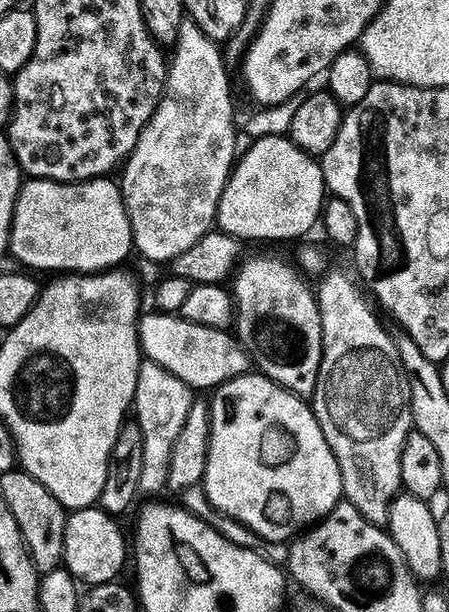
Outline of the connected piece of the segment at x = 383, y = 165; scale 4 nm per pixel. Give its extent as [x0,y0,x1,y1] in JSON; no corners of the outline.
[320,95,394,219]

